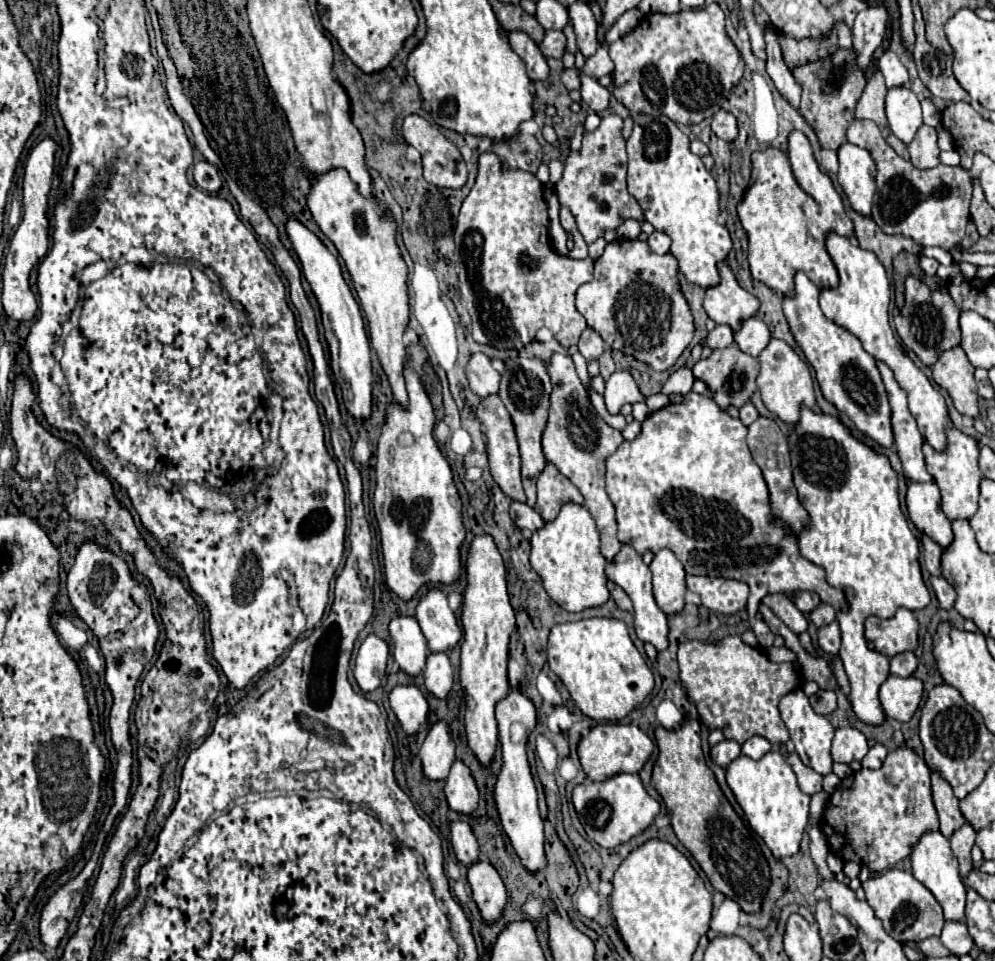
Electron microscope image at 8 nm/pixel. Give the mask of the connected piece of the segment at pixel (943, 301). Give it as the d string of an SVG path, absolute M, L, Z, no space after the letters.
M908 276L906 278L906 304L900 310L900 314L894 318L894 326L904 346L910 348L922 360L922 364L932 366L944 350L960 344L958 316L960 316L960 310L954 304L950 294L930 290L920 278Z

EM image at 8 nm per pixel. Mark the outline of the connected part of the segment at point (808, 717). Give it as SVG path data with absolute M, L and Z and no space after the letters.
M794 690L794 692L786 694L780 700L780 716L782 716L782 720L790 732L790 740L794 742L796 752L802 758L802 762L822 776L832 772L830 746L832 746L832 738L834 738L834 726L828 722L826 716L820 716L812 710L808 696L802 690Z

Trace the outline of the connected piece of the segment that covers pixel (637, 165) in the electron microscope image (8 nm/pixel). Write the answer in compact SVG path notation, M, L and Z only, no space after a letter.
M642 114L628 138L628 192L638 200L644 220L658 232L672 238L670 252L678 260L684 278L704 290L720 282L718 264L728 258L732 238L726 226L718 224L718 188L702 160L688 148L688 136L666 116Z

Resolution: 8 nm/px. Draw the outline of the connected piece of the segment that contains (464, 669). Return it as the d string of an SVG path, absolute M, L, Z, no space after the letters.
M478 534L470 542L468 558L466 558L466 578L468 578L468 586L464 590L462 616L460 616L464 628L460 684L468 698L464 726L466 726L466 738L470 750L484 766L488 766L498 744L494 706L510 690L508 672L506 672L508 640L510 640L510 632L516 626L514 610L510 606L510 598L506 590L504 560L490 534Z

